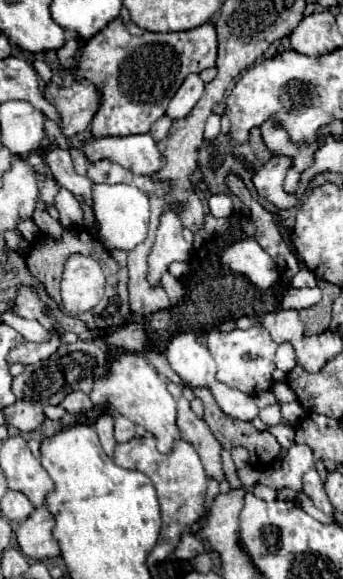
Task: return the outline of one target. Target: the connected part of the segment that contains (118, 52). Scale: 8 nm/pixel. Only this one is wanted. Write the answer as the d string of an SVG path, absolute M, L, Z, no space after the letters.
M116 17L112 23L108 23L106 33L100 31L90 39L90 45L86 43L76 57L76 79L86 79L94 83L94 87L100 93L100 107L90 123L90 131L94 137L124 137L124 135L136 135L136 133L148 133L150 125L164 117L166 107L182 81L190 73L200 73L208 67L216 65L216 25L212 21L190 29L190 31L178 31L178 33L150 33L136 37L130 35L124 21Z

